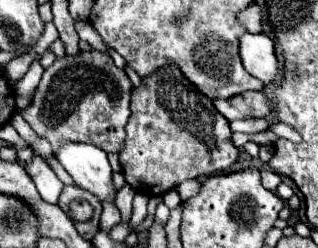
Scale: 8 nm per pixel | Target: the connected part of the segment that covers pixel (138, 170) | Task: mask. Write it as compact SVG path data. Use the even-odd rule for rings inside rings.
M169 63L151 75L141 79L139 87L131 89L131 117L125 125L125 147L119 153L119 161L123 167L125 181L143 195L157 197L171 189L175 189L181 181L187 179L205 179L229 169L237 157L239 149L231 141L229 121L213 107L213 101L199 93L187 77L183 77L181 69L175 63Z

